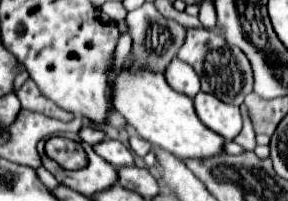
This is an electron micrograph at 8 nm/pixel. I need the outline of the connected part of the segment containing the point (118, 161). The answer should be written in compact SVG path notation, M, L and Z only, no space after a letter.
M107 139L107 141L99 143L99 145L95 145L93 149L97 151L99 157L103 157L113 167L131 167L131 165L135 165L133 153L121 141Z

